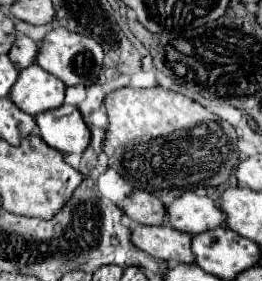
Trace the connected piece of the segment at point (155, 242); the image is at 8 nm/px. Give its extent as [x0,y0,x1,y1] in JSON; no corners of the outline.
[104,85,240,263]

